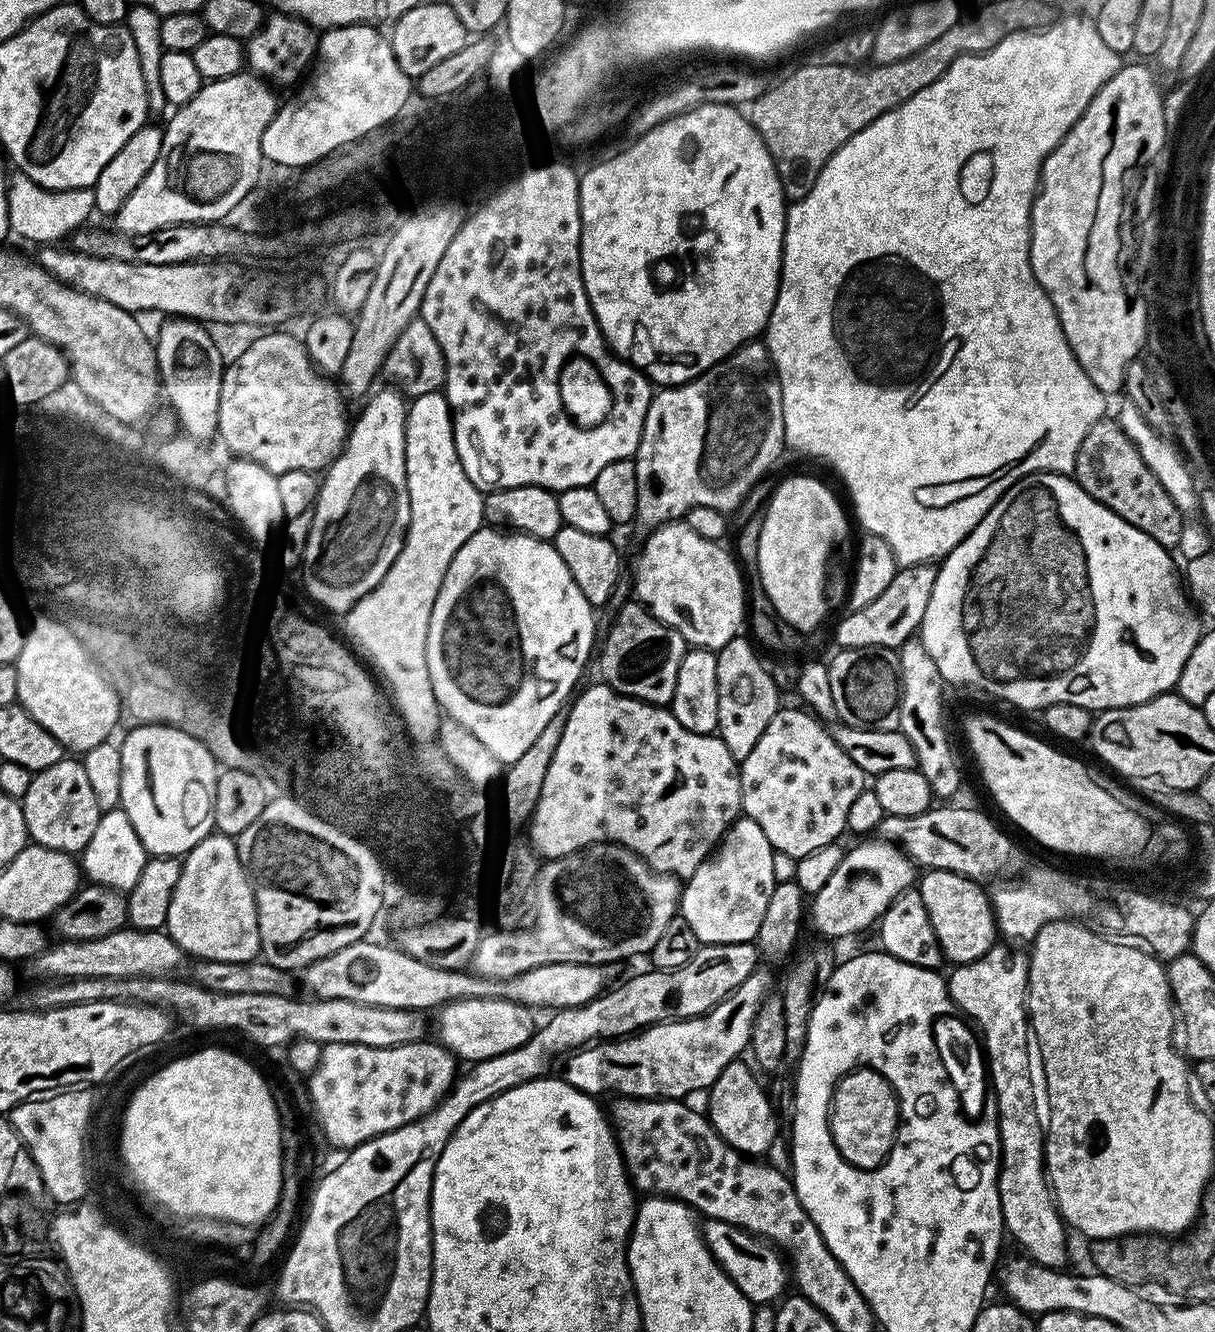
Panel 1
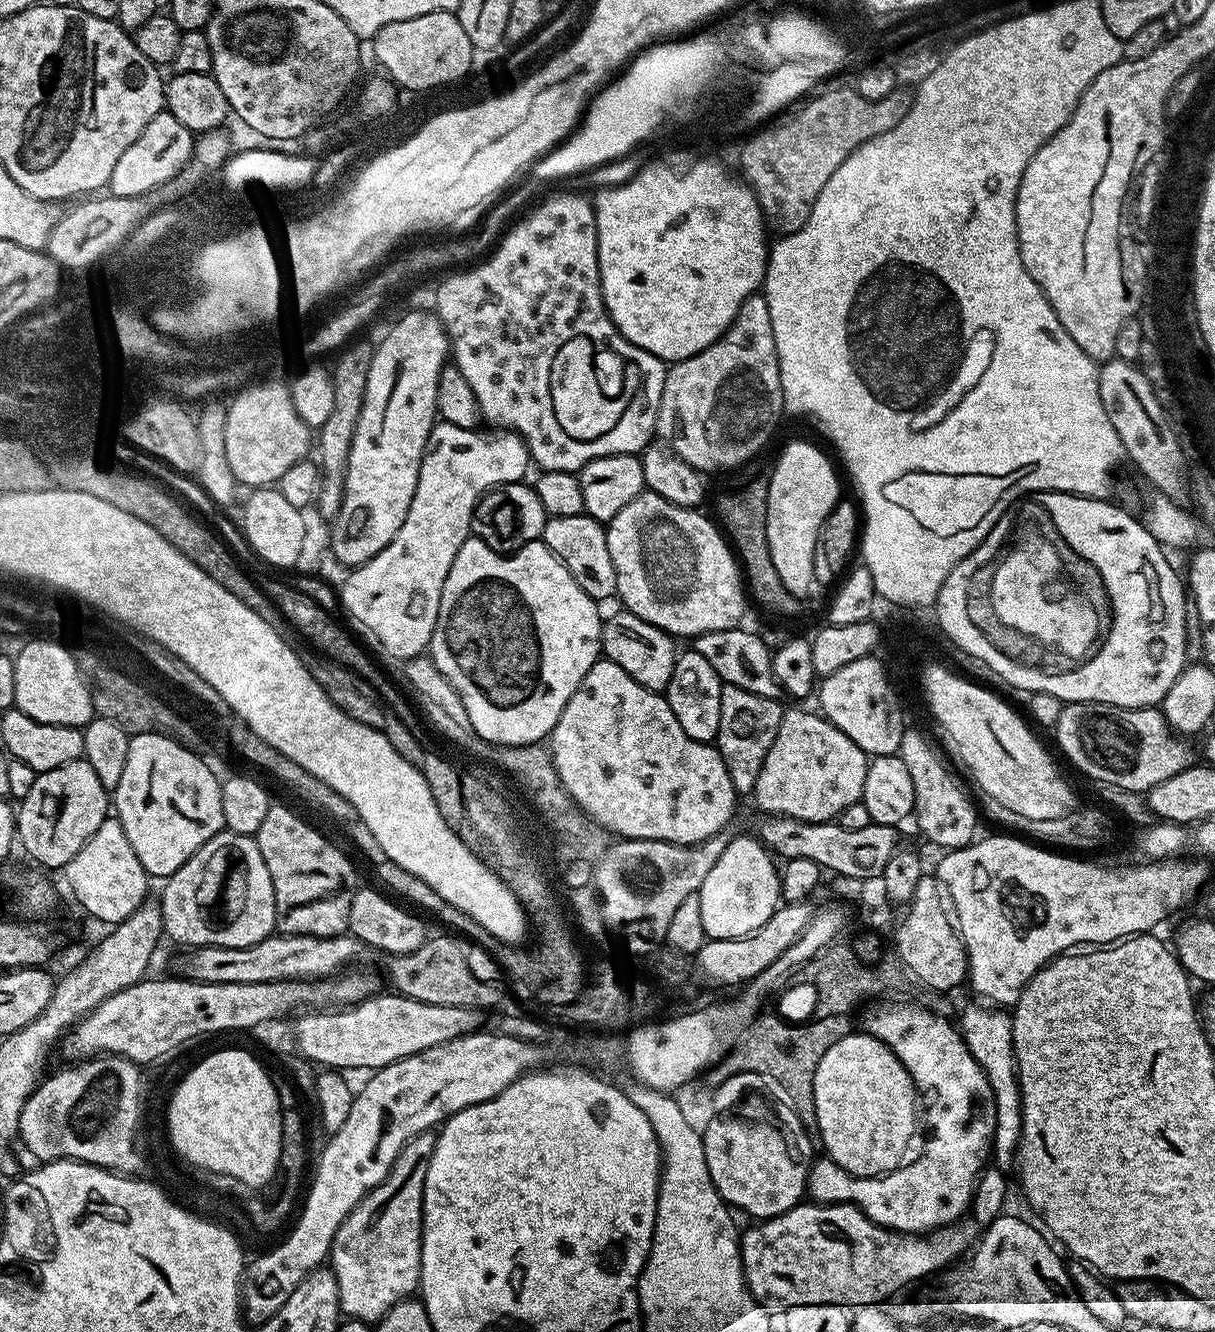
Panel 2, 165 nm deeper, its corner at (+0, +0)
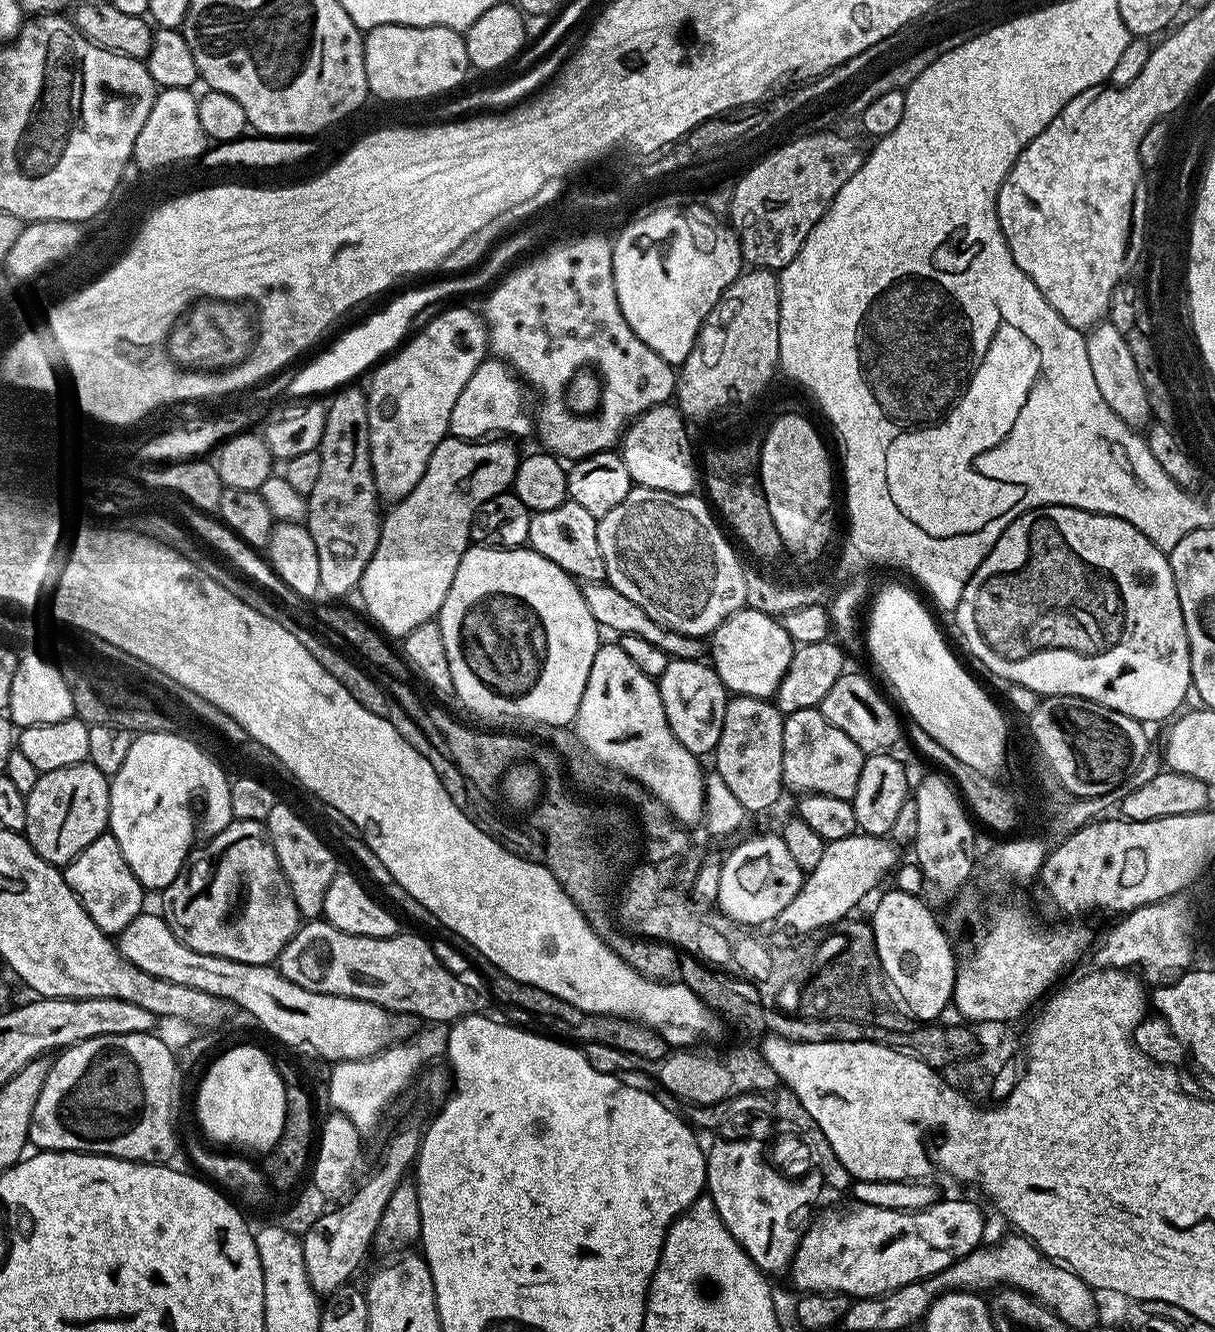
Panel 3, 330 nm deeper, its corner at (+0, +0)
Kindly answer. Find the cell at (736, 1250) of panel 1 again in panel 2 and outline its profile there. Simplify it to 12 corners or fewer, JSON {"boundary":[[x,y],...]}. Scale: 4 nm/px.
{"boundary":[[985,1167],[972,1224],[927,1234],[801,1202],[739,1233],[763,1308],[883,1305],[1005,1211]]}

